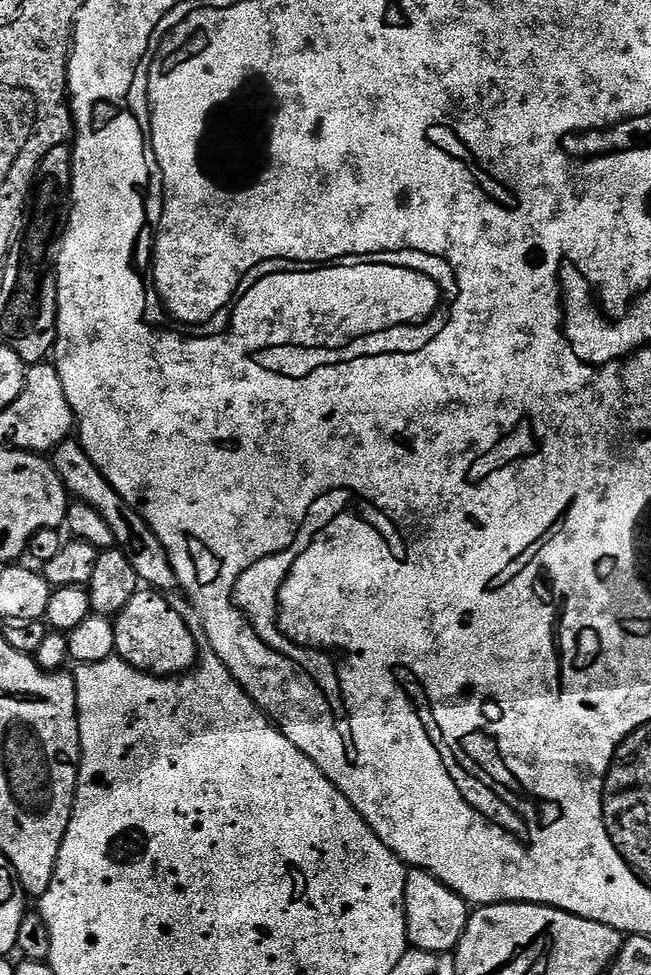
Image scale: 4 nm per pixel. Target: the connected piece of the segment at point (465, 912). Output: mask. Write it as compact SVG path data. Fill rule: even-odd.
M412 868L406 878L404 909L408 942L417 952L451 953L460 944L470 915L470 905L467 900L463 900L439 878L430 875L429 872L423 872L421 868Z

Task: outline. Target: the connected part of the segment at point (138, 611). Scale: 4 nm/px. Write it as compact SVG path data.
M141 590L132 595L130 602L126 602L123 610L116 613L114 617L116 656L140 672L145 672L148 676L178 676L193 671L198 663L197 633L189 626L185 613L183 611L180 613L168 599L167 595L161 594L159 591Z

